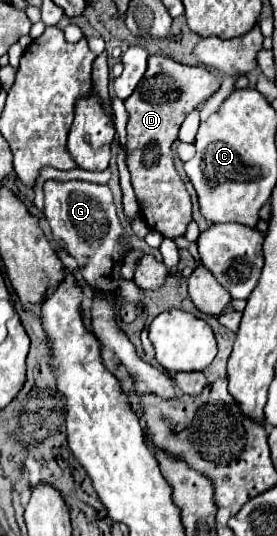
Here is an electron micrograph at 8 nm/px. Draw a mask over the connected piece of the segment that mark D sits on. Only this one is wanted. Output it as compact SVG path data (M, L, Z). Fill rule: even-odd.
M155 54L149 58L149 68L143 80L125 100L129 114L127 166L131 172L131 184L139 202L141 218L151 230L167 238L185 234L185 228L191 222L191 198L179 172L175 170L173 142L177 140L179 128L187 116L187 108L199 106L205 98L217 92L219 86L221 80L211 76L205 68L185 66Z

